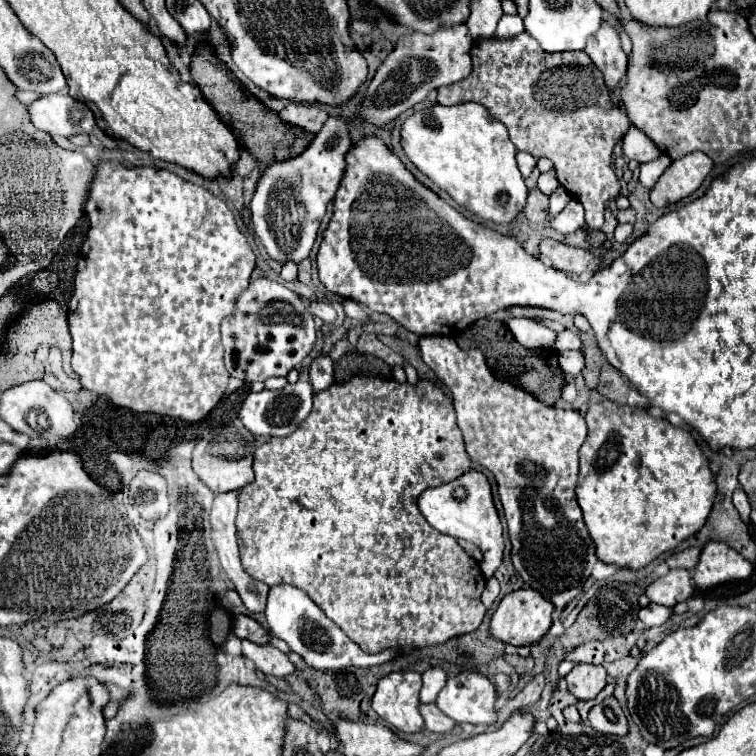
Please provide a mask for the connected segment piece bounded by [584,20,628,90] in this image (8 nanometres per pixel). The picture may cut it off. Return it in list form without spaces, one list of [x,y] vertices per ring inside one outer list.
[[[602,20],[600,30],[592,36],[590,44],[586,44],[584,52],[590,56],[590,60],[598,66],[598,70],[604,74],[606,86],[612,90],[620,78],[626,74],[628,58],[624,50],[620,48],[620,36],[616,28]]]

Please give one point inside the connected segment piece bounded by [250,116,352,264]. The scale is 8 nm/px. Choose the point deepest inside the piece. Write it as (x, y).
(291, 197)

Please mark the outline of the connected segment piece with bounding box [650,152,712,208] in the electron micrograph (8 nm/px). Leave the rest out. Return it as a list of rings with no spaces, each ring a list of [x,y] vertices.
[[[692,152],[686,158],[674,160],[656,186],[650,192],[650,200],[656,208],[664,208],[678,200],[688,198],[700,188],[708,172],[712,170],[712,160],[702,152]]]

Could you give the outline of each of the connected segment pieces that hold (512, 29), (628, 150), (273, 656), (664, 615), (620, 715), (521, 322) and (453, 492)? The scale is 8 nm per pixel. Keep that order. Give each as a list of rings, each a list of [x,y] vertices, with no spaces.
[[[504,14],[498,22],[498,30],[496,30],[496,38],[514,38],[516,34],[524,32],[524,24],[522,24],[522,18],[516,14],[516,16],[508,16]]]
[[[630,128],[630,132],[624,136],[622,140],[622,152],[624,152],[624,158],[628,160],[636,160],[638,164],[646,164],[646,162],[652,162],[656,160],[662,152],[658,150],[658,146],[646,136],[642,134],[638,128]]]
[[[241,640],[242,656],[254,662],[258,670],[262,670],[266,676],[278,676],[284,678],[294,672],[294,664],[288,660],[284,652],[274,648],[272,644],[254,644],[250,640]]]
[[[650,602],[646,608],[640,608],[640,612],[638,612],[638,618],[640,618],[648,628],[652,628],[652,626],[662,626],[670,616],[672,616],[672,608],[660,606],[660,604],[652,604],[652,602]]]
[[[608,696],[604,702],[592,706],[588,712],[590,726],[602,734],[626,734],[628,732],[628,720],[614,696]]]
[[[508,318],[506,320],[510,332],[514,334],[514,338],[530,348],[530,350],[548,350],[554,348],[556,342],[556,332],[550,330],[548,326],[534,322],[534,320],[526,320],[526,318]]]
[[[470,470],[462,478],[452,480],[450,484],[426,490],[418,498],[418,508],[432,528],[440,530],[442,534],[476,544],[483,554],[483,560],[480,563],[481,573],[486,580],[492,578],[494,570],[497,570],[502,562],[504,538],[502,538],[502,524],[500,524],[500,518],[492,500],[490,482],[482,472]]]

